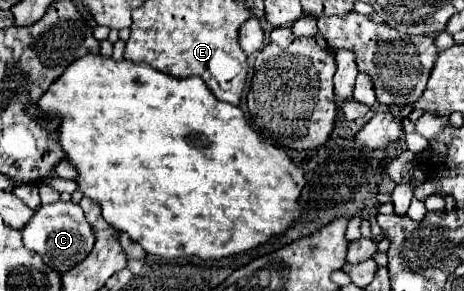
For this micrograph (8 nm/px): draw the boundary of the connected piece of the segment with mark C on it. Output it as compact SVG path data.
M57 201L53 205L41 205L35 211L35 215L27 221L21 233L23 233L23 243L35 253L39 253L43 261L51 269L57 269L59 273L65 273L77 263L81 263L95 245L95 235L83 215L83 209L71 201L69 205L63 201Z

